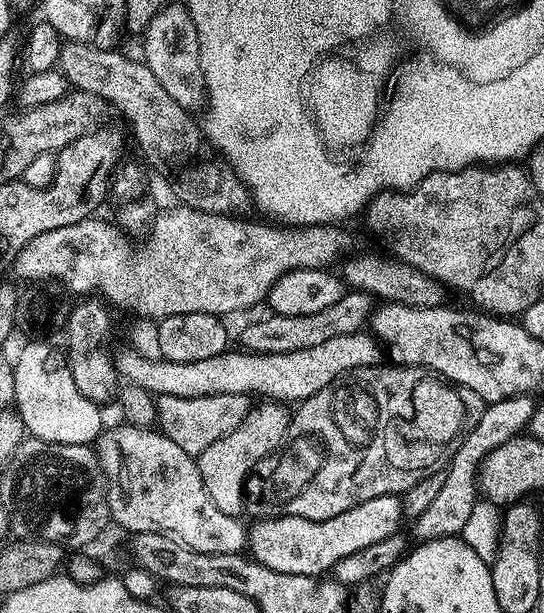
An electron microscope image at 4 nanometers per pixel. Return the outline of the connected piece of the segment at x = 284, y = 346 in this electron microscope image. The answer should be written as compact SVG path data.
M345 290L334 305L321 309L318 313L302 313L302 317L265 314L265 319L256 319L240 331L240 343L245 352L252 355L269 355L270 353L294 353L294 349L310 349L333 337L342 337L346 333L361 330L374 310L374 300L365 291Z

